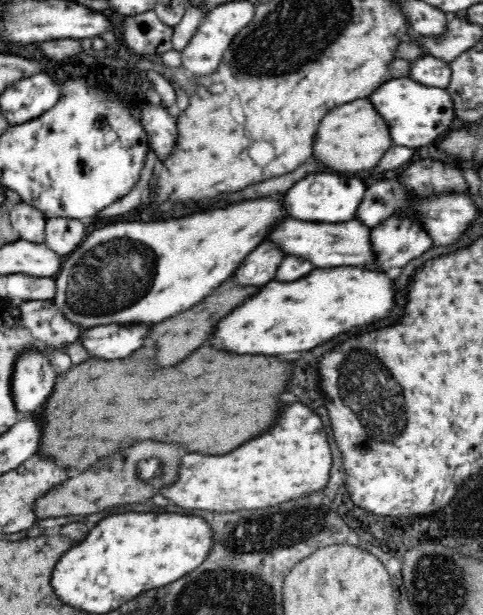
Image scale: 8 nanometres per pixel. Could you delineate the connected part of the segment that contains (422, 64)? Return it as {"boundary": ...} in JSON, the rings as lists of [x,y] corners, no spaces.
{"boundary":[[[430,54],[412,62],[410,78],[429,87],[446,89],[451,82],[451,69],[444,59]]]}

